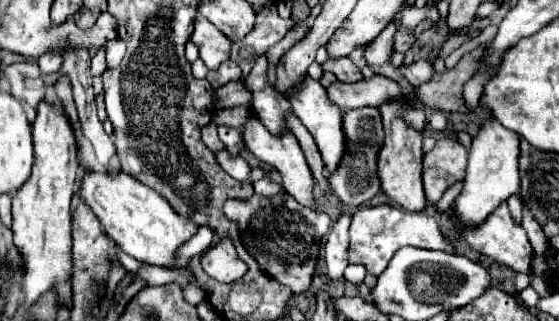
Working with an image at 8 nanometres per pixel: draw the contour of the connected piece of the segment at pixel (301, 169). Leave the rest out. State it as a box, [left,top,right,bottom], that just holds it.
[243,117,315,207]

